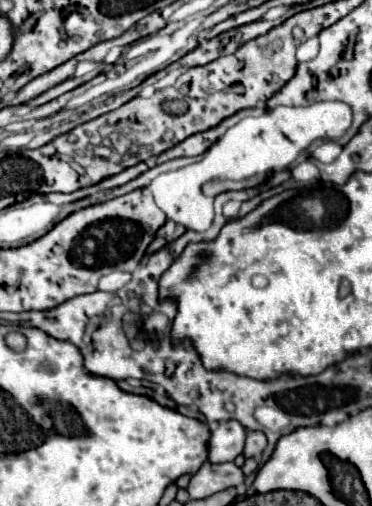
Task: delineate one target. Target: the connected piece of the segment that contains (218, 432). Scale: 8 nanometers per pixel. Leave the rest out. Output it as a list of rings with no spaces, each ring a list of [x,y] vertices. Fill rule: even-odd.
[[[222,421],[210,437],[208,459],[212,463],[234,461],[244,449],[246,429],[238,421]]]

